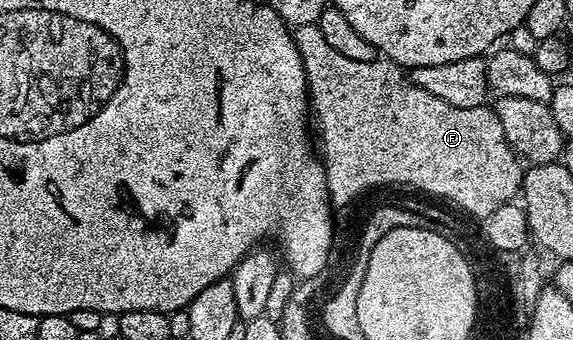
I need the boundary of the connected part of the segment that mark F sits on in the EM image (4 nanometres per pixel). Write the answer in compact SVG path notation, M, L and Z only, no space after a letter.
M316 24L294 29L293 40L304 64L310 105L320 121L321 140L325 146L325 184L334 209L349 205L371 188L411 186L449 200L478 220L484 220L520 193L524 183L523 166L506 141L502 123L492 107L485 104L457 107L441 96L415 86L393 60L378 58L360 62L346 58L327 44L327 38Z

